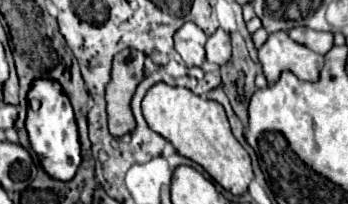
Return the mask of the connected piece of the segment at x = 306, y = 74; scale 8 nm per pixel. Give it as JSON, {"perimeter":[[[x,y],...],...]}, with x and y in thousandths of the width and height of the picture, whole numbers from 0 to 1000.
{"perimeter":[[[822,152],[776,162],[770,201],[741,240],[741,289],[770,407],[787,407],[816,338],[839,348],[856,387],[902,397],[931,328],[925,270],[839,201]]]}

